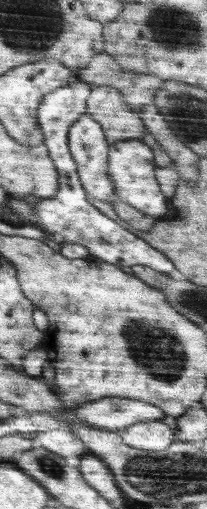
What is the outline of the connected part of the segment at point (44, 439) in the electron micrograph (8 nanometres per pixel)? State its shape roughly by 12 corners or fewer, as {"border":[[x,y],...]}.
{"border":[[49,430],[28,435],[61,457],[90,454],[73,431]]}

